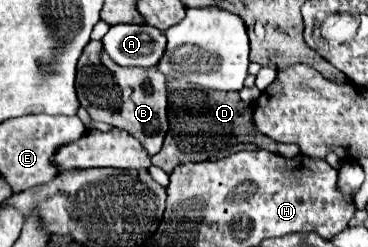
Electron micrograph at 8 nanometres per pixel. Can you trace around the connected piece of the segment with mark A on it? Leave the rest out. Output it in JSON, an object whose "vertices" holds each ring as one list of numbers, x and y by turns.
{"vertices":[[115,24,103,36,105,52,121,66,157,66,165,44,165,36,147,24]]}

